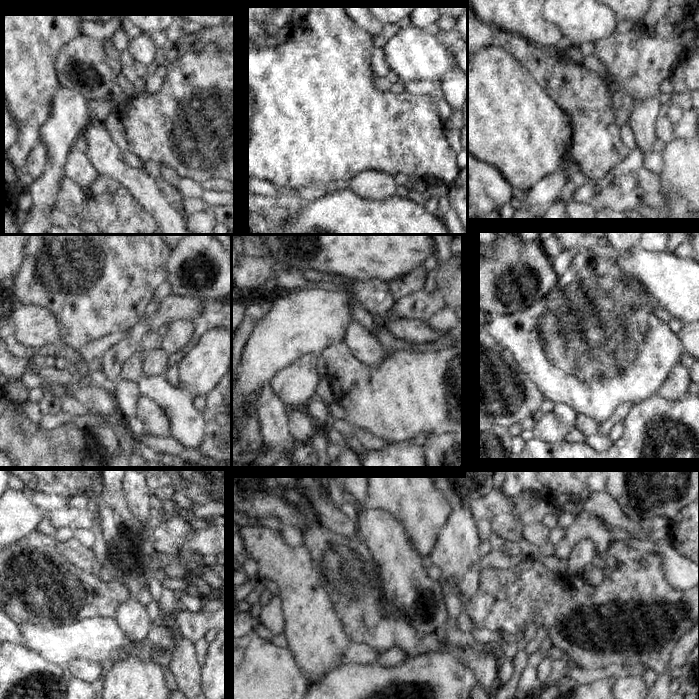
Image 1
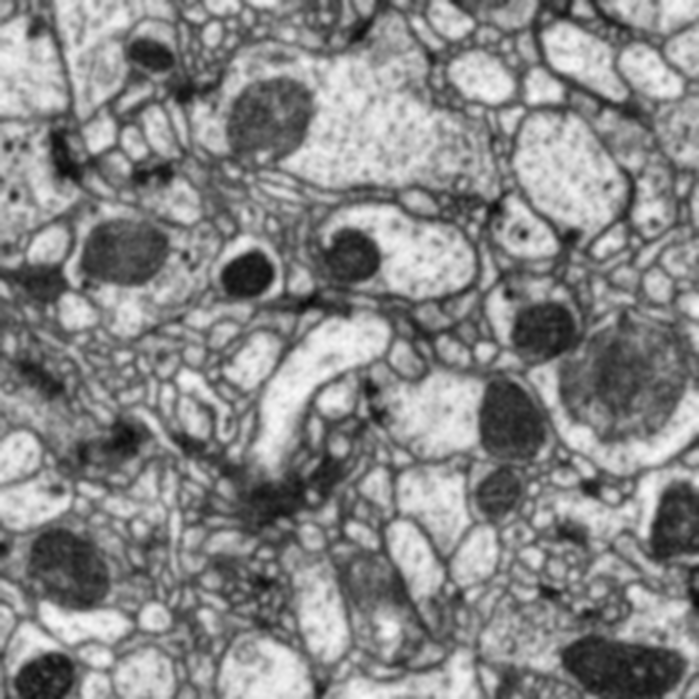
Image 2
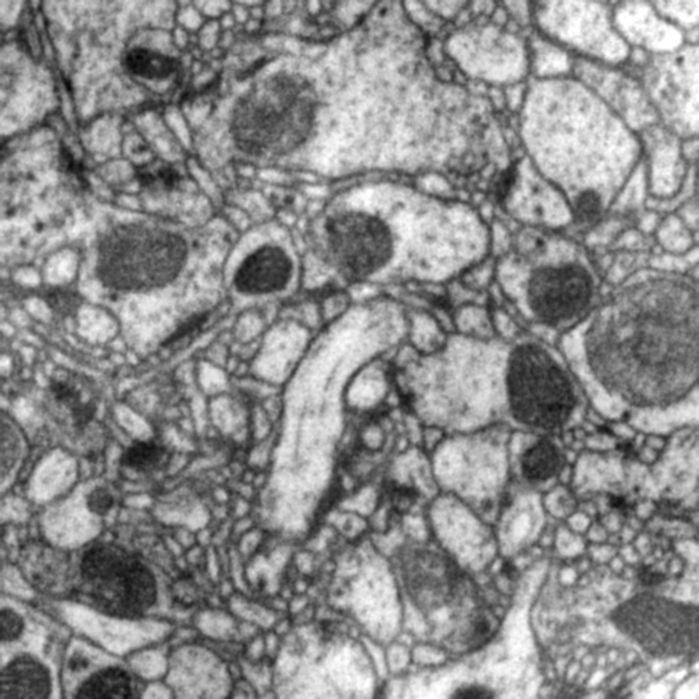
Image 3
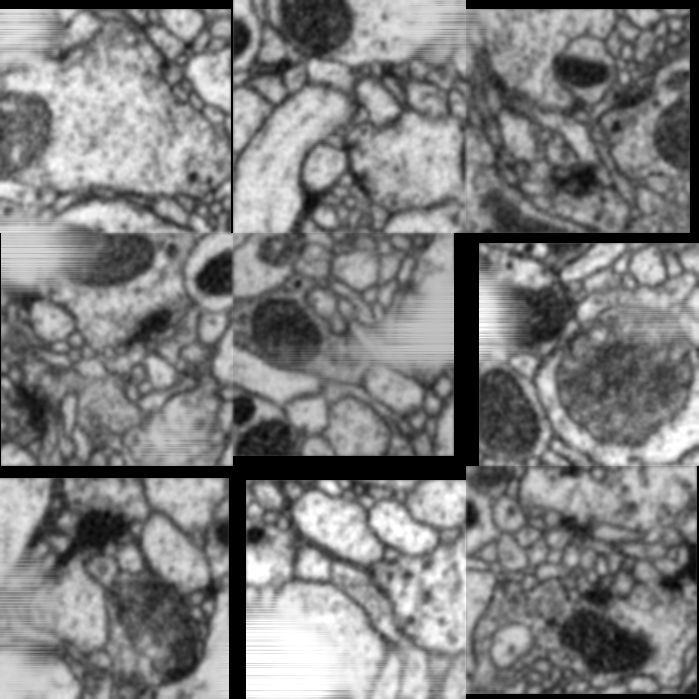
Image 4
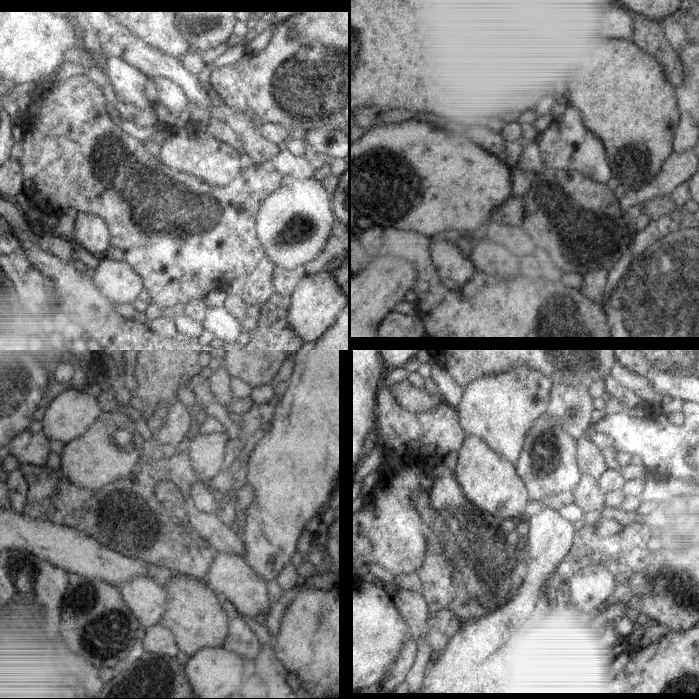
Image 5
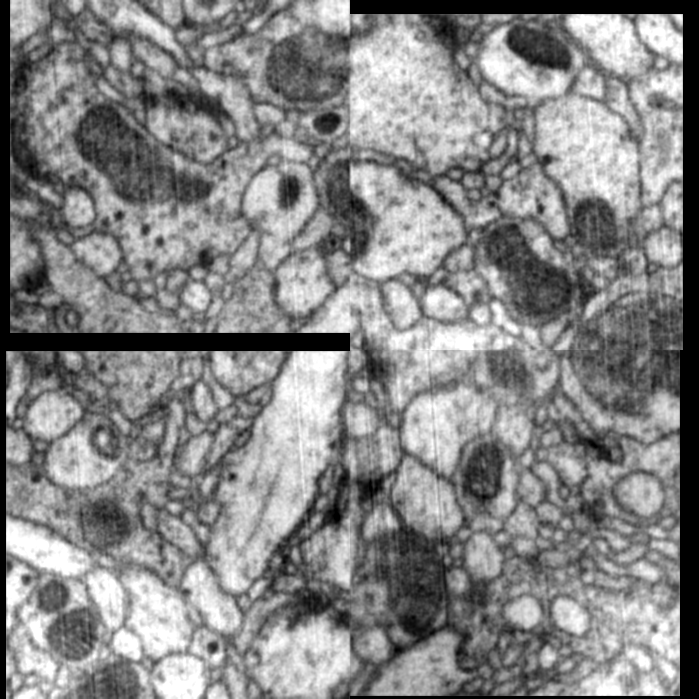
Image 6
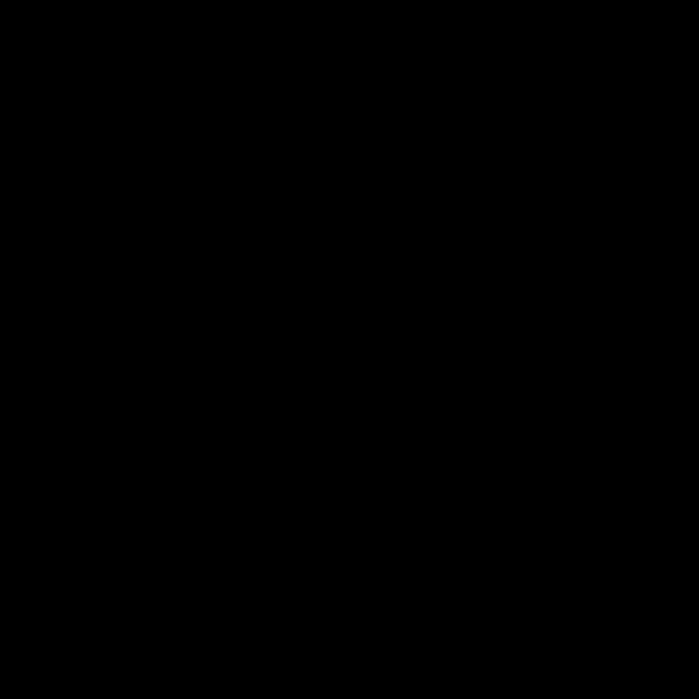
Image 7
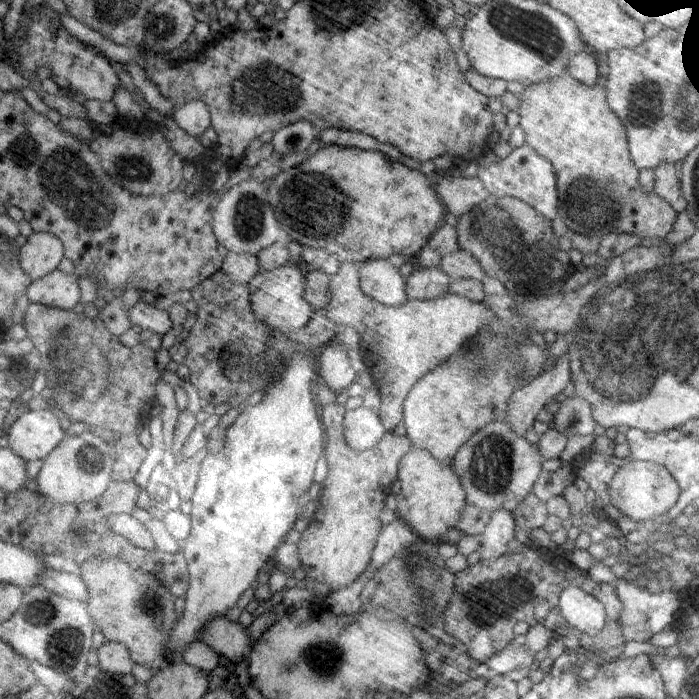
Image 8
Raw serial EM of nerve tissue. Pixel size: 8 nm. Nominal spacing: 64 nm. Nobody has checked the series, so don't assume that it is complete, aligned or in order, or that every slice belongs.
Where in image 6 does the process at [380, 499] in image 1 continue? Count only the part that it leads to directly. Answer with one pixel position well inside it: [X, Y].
[437, 426]

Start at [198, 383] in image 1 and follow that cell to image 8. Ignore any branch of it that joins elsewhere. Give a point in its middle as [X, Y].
[277, 296]

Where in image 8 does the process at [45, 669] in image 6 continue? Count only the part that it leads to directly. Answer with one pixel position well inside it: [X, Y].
[14, 675]

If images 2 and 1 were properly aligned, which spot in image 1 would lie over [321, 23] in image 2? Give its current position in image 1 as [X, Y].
[262, 18]

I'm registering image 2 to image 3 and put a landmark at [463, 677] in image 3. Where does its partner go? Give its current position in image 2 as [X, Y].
[405, 698]

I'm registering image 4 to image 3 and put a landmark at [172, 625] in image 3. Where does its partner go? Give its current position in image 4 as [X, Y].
[336, 381]

